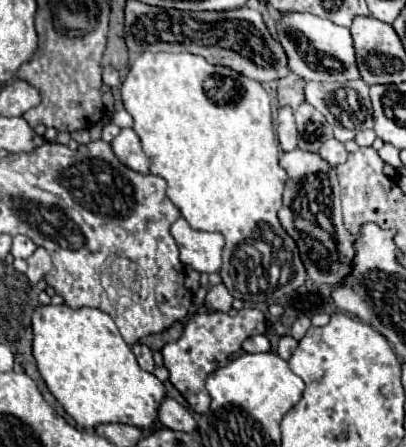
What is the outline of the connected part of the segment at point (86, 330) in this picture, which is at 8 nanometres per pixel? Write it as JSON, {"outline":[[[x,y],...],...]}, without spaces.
{"outline":[[[40,306],[32,314],[32,350],[36,358],[36,366],[48,386],[48,390],[54,394],[54,398],[60,402],[60,406],[76,420],[78,426],[92,430],[98,424],[108,422],[122,422],[136,428],[152,428],[158,418],[158,406],[166,398],[166,386],[150,372],[140,370],[136,356],[132,354],[130,346],[124,342],[124,338],[118,332],[116,322],[96,308],[80,308],[72,310],[70,306]]]}

